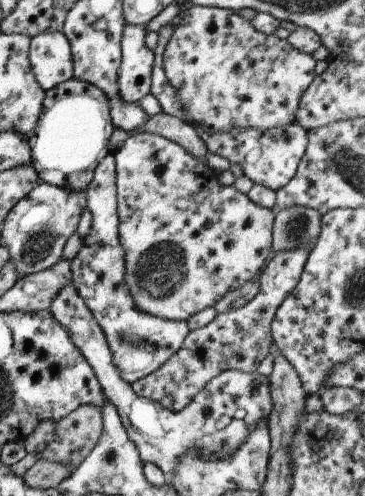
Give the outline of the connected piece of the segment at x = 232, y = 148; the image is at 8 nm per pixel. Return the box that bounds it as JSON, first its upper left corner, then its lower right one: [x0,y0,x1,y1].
[194,122,308,192]

